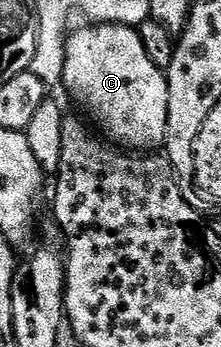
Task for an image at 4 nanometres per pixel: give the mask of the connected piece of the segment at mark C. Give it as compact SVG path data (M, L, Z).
M98 24L88 26L85 32L73 31L66 40L66 55L64 58L64 78L63 87L68 87L68 92L92 115L91 123L101 128L109 136L113 145L119 146L124 150L156 150L163 145L164 135L166 134L166 122L168 121L168 77L154 61L148 57L148 52L144 49L144 40L139 36L135 27L127 24Z

